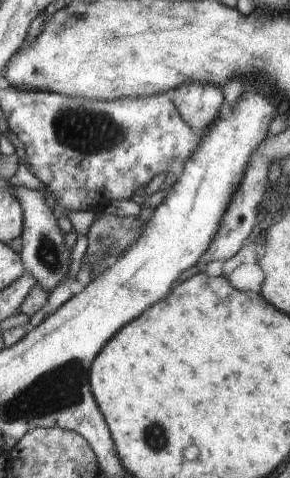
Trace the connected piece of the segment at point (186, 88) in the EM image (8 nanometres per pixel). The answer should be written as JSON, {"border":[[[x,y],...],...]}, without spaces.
{"border":[[[186,82],[170,93],[177,113],[184,122],[199,133],[205,133],[218,114],[225,111],[223,91],[219,86]]]}

